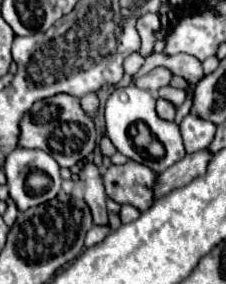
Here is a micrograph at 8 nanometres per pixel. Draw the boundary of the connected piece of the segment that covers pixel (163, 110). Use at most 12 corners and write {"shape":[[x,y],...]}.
{"shape":[[156,98],[156,112],[164,120],[174,120],[176,106]]}

